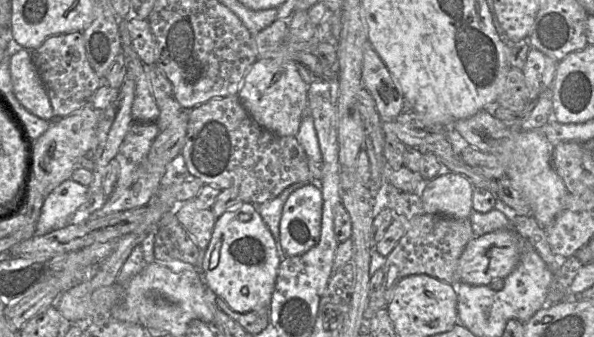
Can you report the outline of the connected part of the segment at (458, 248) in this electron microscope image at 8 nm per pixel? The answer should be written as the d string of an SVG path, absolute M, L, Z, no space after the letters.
M422 214L409 220L405 234L387 256L381 287L369 295L364 318L371 319L379 311L387 310L399 282L406 276L427 274L456 287L460 281L459 259L473 235L469 217L454 218L441 214Z

